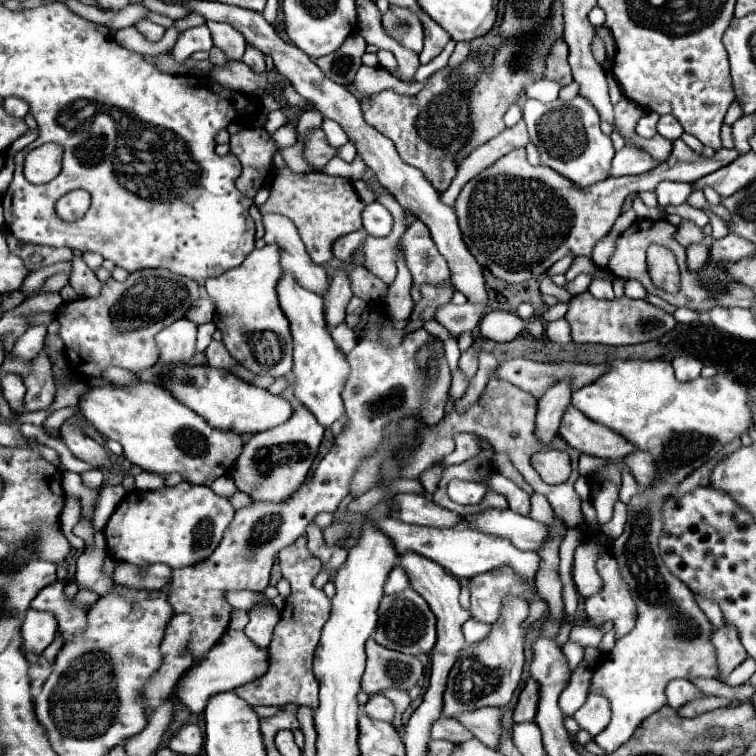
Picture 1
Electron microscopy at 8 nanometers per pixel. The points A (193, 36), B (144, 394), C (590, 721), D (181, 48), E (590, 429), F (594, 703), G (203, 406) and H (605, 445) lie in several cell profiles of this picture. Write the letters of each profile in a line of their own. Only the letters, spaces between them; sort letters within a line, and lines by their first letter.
A D
B
C F
E H
G

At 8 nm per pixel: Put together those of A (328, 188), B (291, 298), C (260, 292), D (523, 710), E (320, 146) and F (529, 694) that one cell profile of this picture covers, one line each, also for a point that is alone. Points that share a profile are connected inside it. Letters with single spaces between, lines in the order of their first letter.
A
B
C
D F
E

